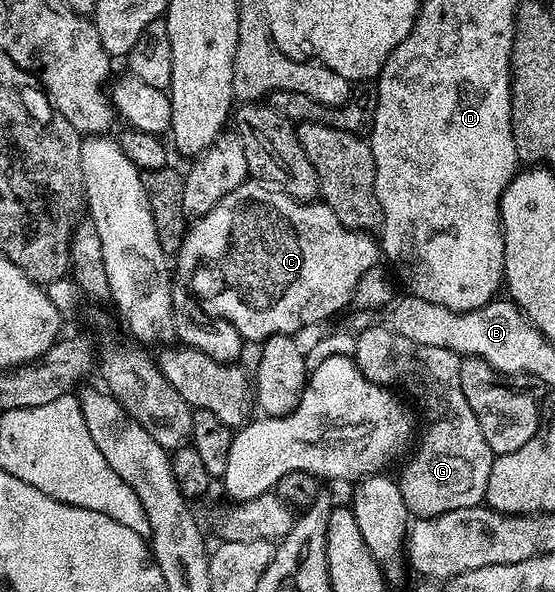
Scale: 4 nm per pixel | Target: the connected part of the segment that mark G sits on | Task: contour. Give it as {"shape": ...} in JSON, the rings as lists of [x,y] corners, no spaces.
{"shape":[[[374,323],[356,333],[354,354],[356,366],[362,371],[362,375],[366,375],[366,379],[370,379],[376,385],[385,387],[405,385],[416,396],[417,403],[422,408],[428,409],[428,426],[424,429],[424,438],[421,441],[419,438],[418,448],[411,454],[412,462],[405,467],[404,474],[399,474],[398,477],[402,499],[406,503],[409,514],[416,519],[437,517],[446,511],[458,511],[480,505],[484,501],[494,454],[486,443],[486,435],[482,435],[482,427],[478,427],[478,419],[474,411],[470,411],[470,403],[466,403],[466,395],[462,395],[461,358],[451,353],[449,349],[426,347],[422,343],[414,343],[392,332],[383,324],[380,325]]]}

